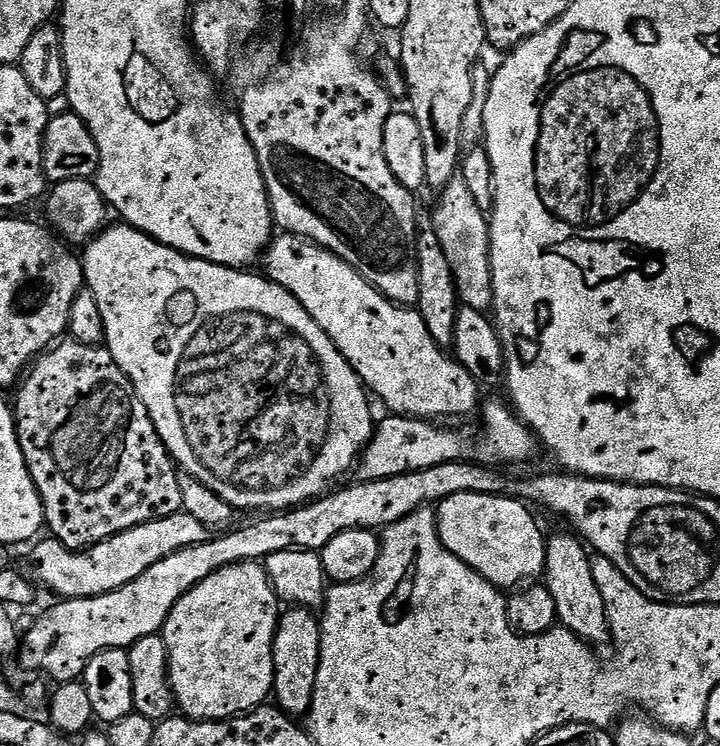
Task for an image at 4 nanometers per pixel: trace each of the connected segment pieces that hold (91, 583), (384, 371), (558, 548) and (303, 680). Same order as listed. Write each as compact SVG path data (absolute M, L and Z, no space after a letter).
M181 510L139 524L130 530L122 530L98 542L94 547L84 549L83 552L70 551L61 540L47 539L41 539L27 549L29 552L22 565L23 574L43 591L45 588L46 591L53 592L56 598L77 600L87 596L110 594L142 578L142 574L146 574L146 570L154 566L154 562L162 562L162 558L170 558L170 554L178 554L178 550L183 548L205 544L210 539L210 529L198 518Z
M280 234L269 244L263 264L267 279L298 298L347 358L365 389L375 399L377 396L389 413L436 422L439 416L466 416L476 403L478 408L481 385L459 360L438 347L419 311L393 304L342 258L304 236Z
M575 534L549 535L546 543L548 545L547 568L544 569L542 580L550 590L550 594L554 594L557 621L589 646L604 643L607 645L612 635L612 627L608 625L606 602L602 598L602 590L598 590L598 582L594 582L592 556L589 549Z
M289 607L281 611L274 634L274 693L275 707L293 718L307 717L312 709L314 686L320 665L320 622L311 608Z

